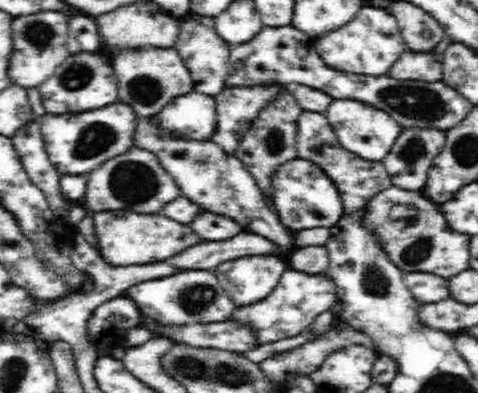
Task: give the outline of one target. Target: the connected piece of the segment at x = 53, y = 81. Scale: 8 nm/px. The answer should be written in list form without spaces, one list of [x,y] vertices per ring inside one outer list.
[[[77,53],[52,73],[53,77],[39,85],[45,113],[51,115],[78,114],[93,111],[118,101],[118,85],[110,64],[93,53]]]

